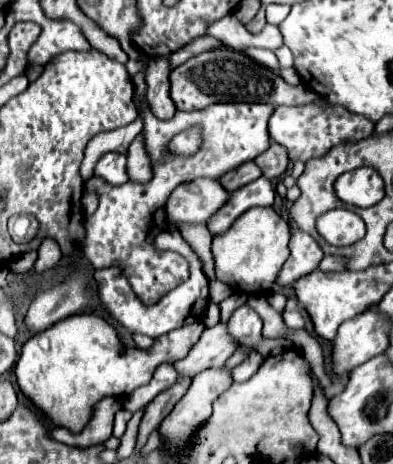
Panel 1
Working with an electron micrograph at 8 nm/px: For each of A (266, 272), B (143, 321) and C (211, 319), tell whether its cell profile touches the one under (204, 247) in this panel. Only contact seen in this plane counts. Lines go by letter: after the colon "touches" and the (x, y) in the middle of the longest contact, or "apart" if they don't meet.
A: touches (212, 257)
B: touches (194, 252)
C: apart

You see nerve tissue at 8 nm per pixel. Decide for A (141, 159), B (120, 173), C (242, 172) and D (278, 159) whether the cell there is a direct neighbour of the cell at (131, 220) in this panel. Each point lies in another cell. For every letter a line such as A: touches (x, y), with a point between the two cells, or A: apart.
A: touches (149, 163)
B: touches (109, 182)
C: touches (235, 168)
D: touches (263, 151)

